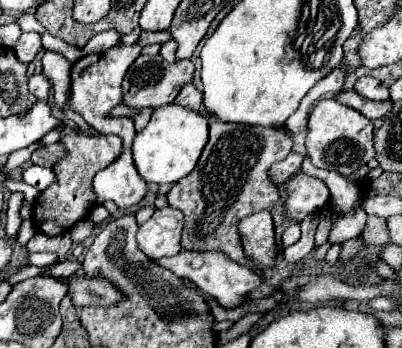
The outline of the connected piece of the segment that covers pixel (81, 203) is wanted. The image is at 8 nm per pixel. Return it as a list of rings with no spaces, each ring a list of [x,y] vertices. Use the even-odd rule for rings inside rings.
[[[74,132],[64,136],[60,142],[64,144],[66,156],[54,168],[56,182],[44,192],[40,192],[32,212],[34,224],[46,236],[64,234],[70,230],[68,226],[74,226],[76,222],[84,220],[90,214],[90,210],[96,206],[96,194],[92,192],[92,178],[98,170],[110,166],[120,156],[120,150],[122,150],[122,138],[116,134]]]

